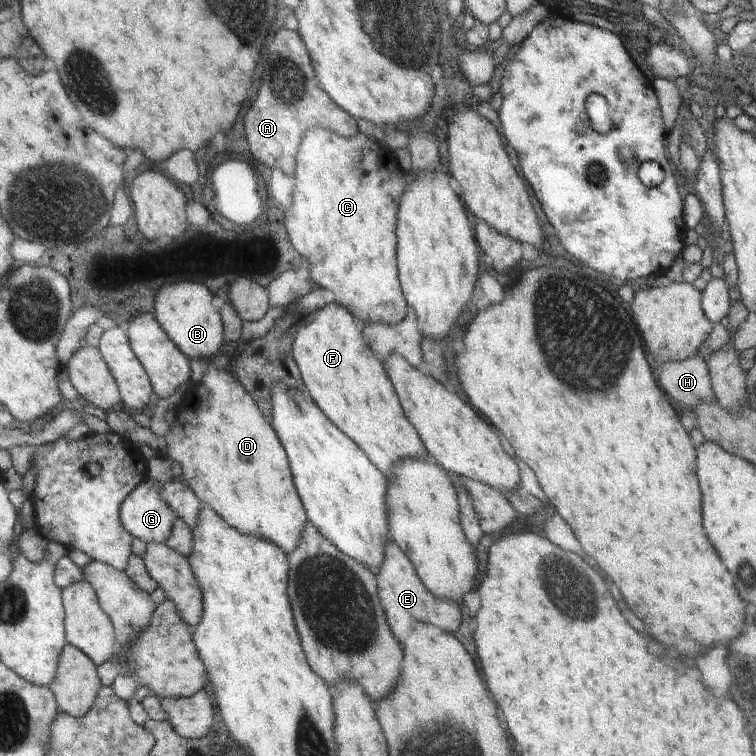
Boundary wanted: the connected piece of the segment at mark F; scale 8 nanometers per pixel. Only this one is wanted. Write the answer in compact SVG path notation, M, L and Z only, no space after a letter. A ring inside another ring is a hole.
M331 302L306 314L304 324L293 340L293 357L305 381L307 392L331 421L366 453L390 480L393 468L406 457L427 458L420 433L398 402L391 378L386 376L382 362L364 344L350 311Z

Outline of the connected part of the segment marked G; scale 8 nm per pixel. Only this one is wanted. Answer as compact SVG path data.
M145 480L120 508L121 523L133 536L146 543L164 544L172 534L177 513L161 497L161 484Z

